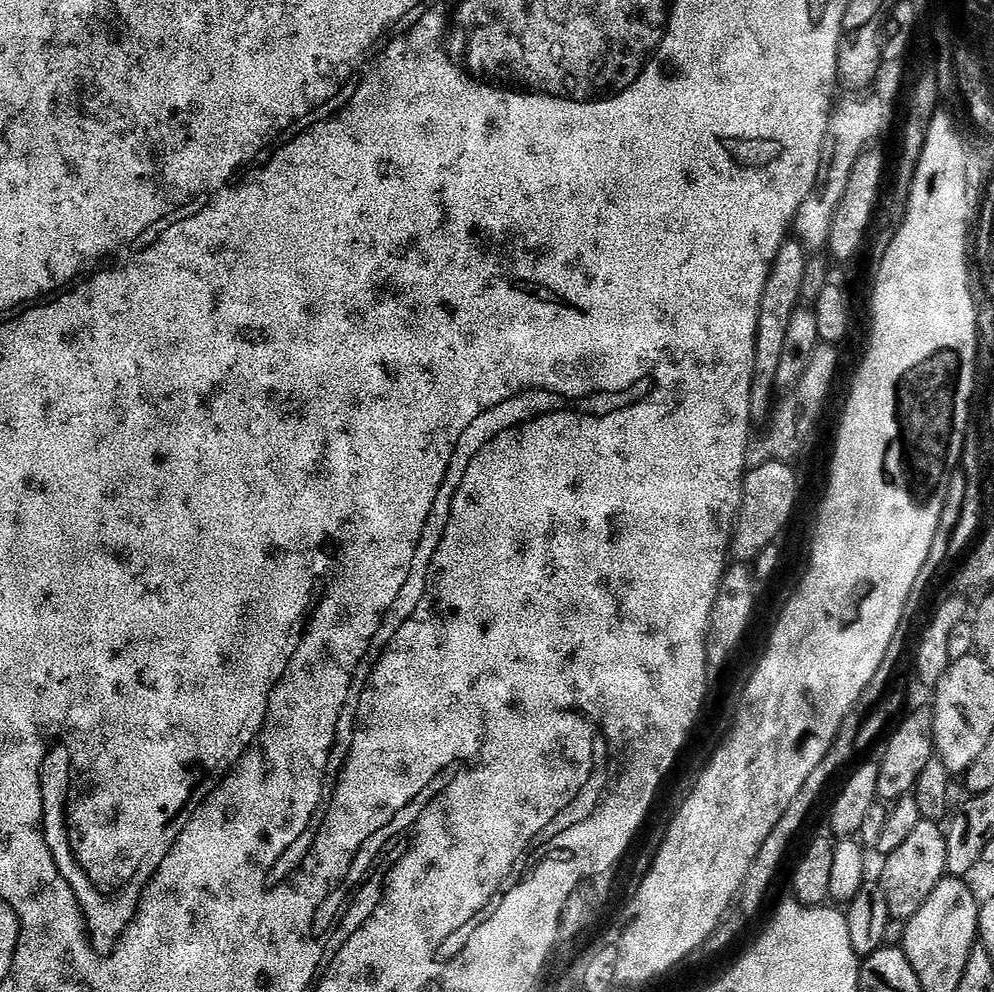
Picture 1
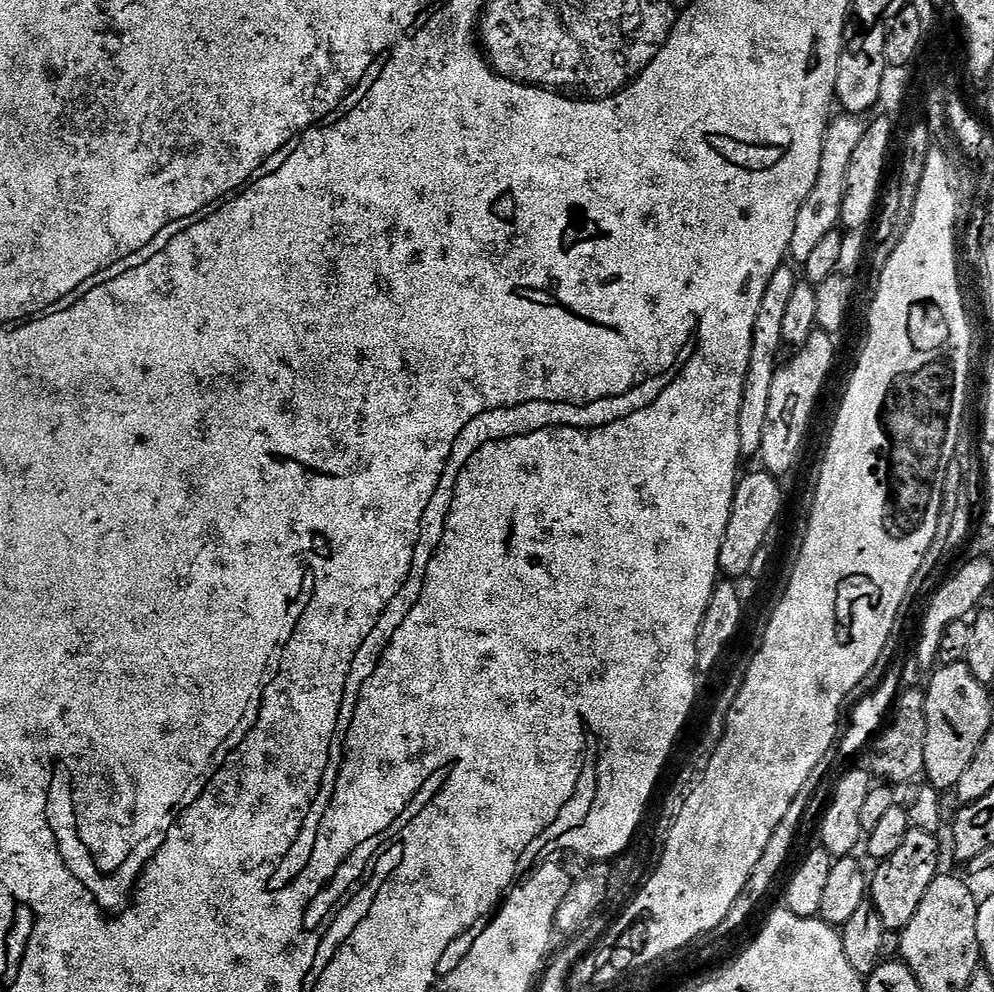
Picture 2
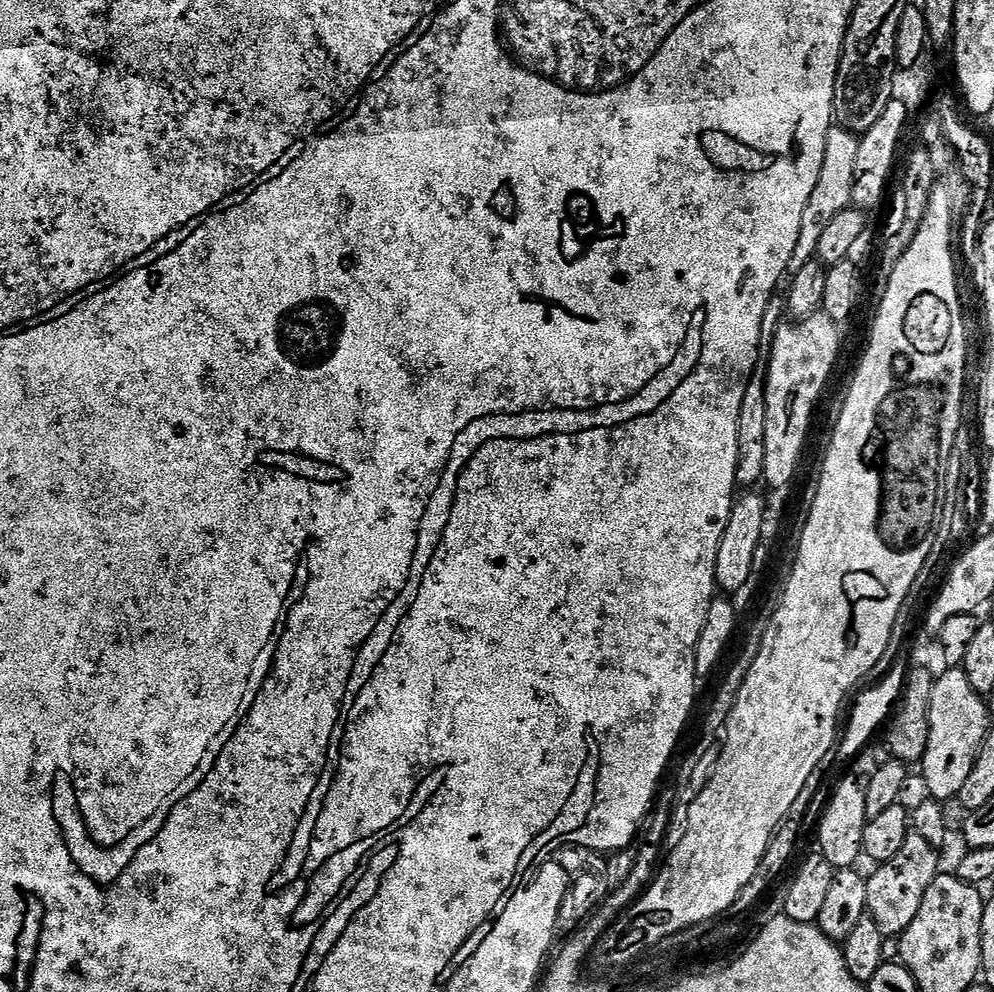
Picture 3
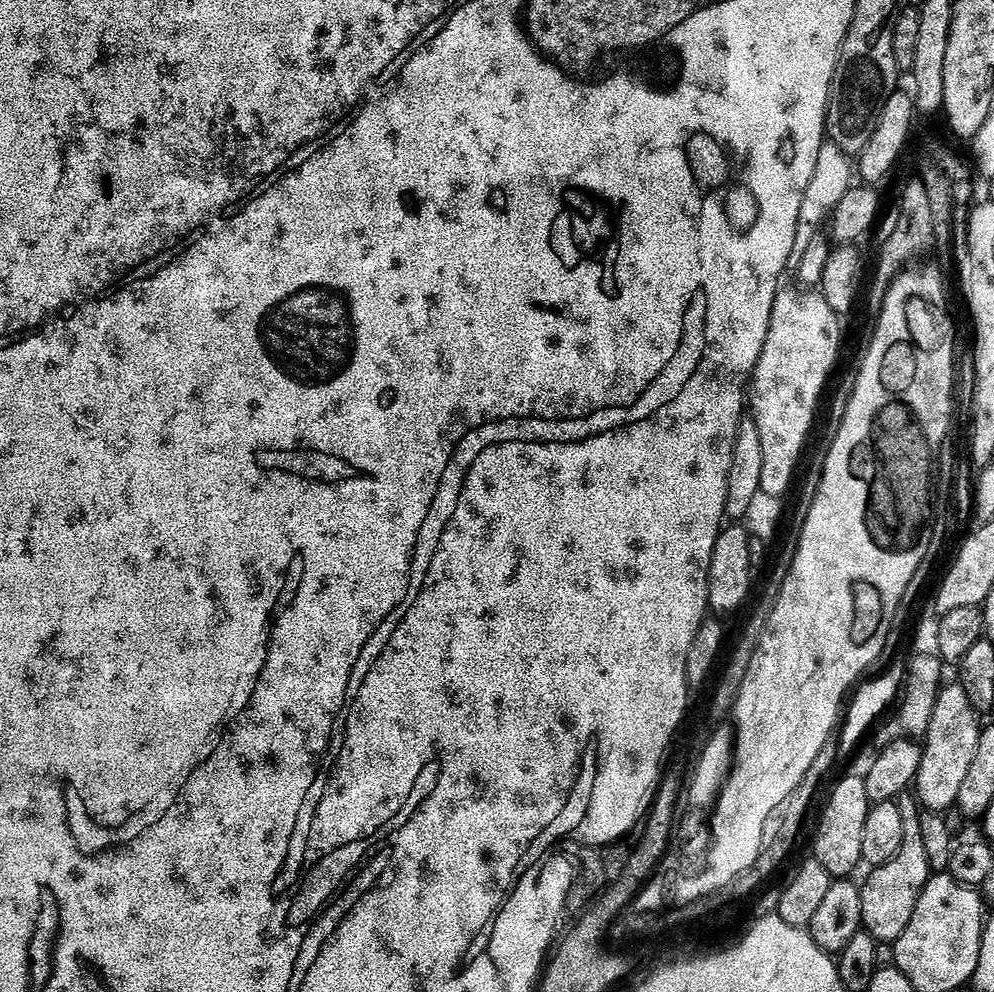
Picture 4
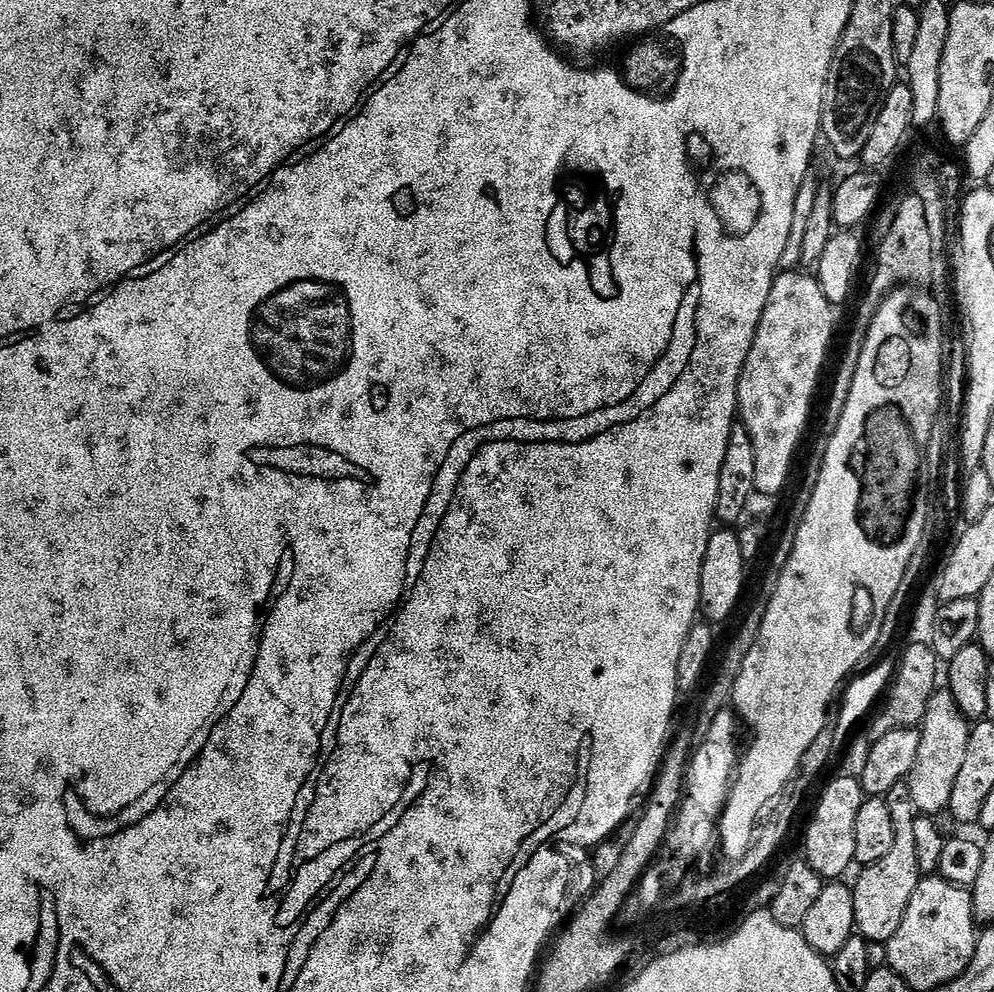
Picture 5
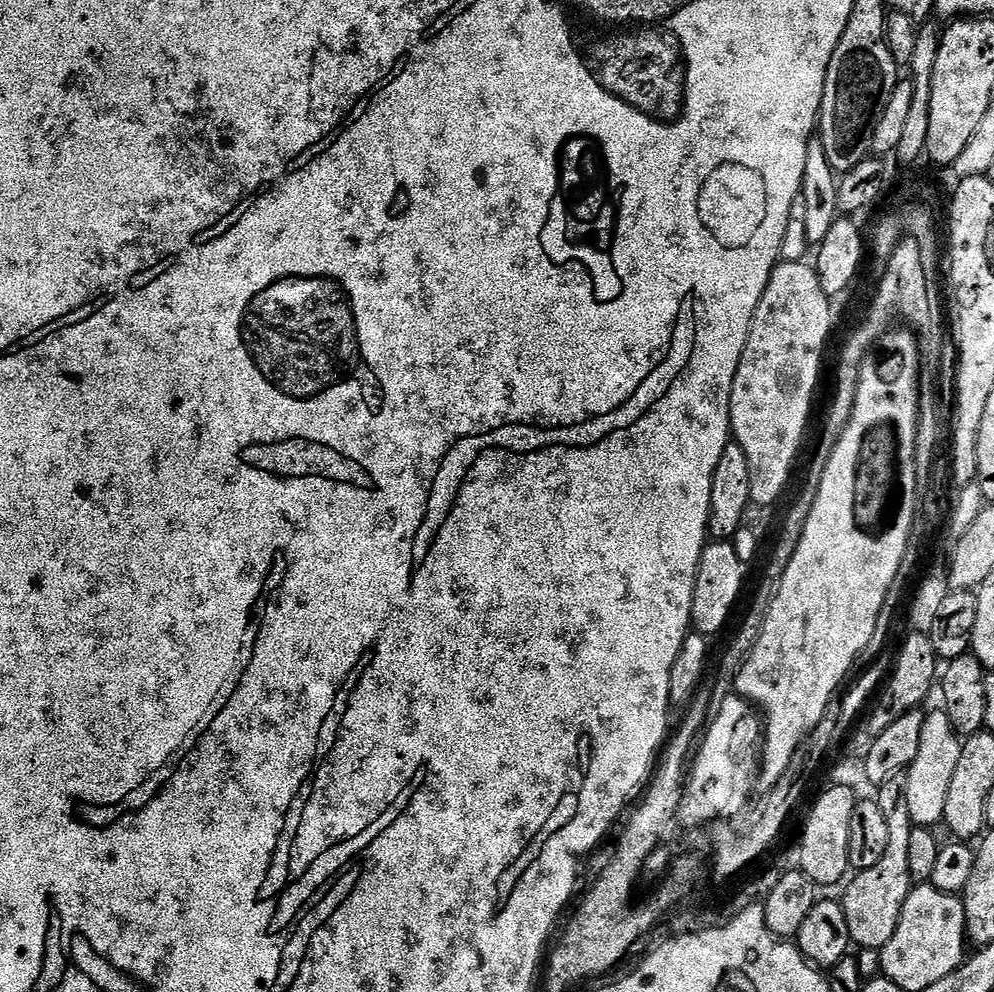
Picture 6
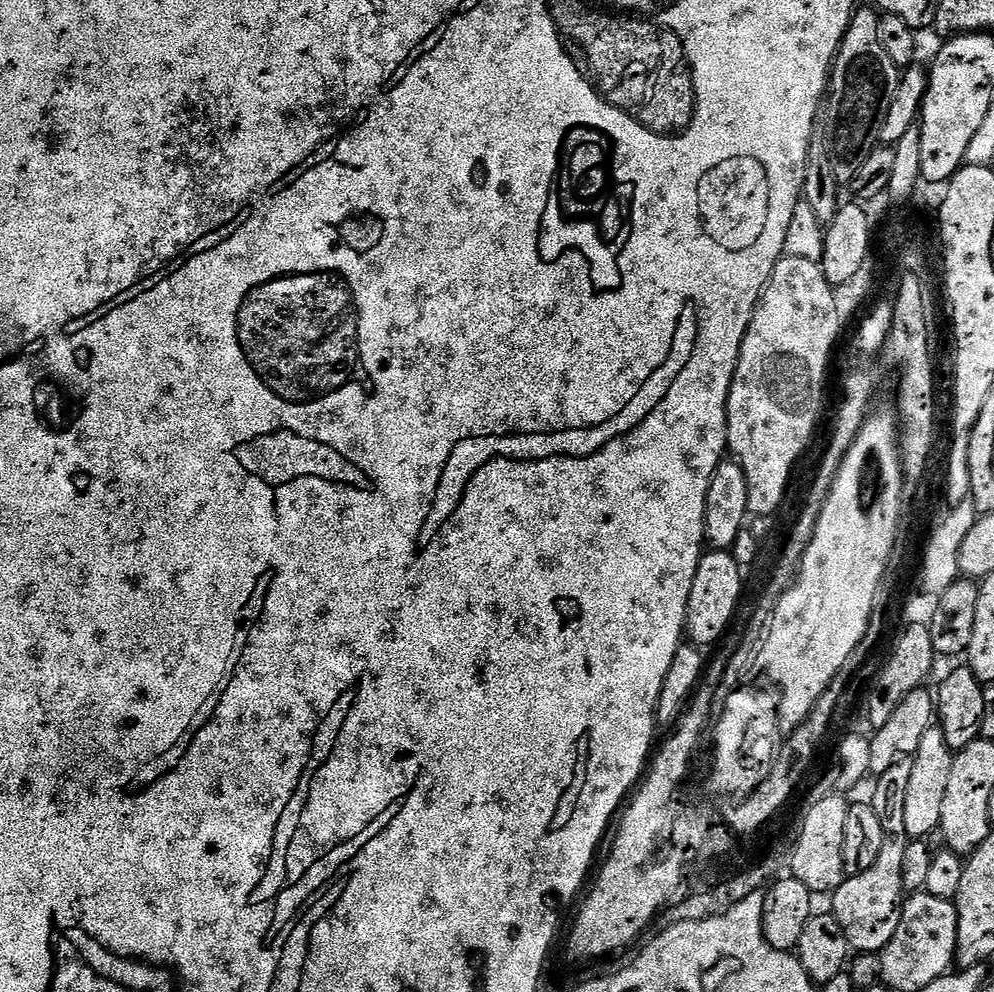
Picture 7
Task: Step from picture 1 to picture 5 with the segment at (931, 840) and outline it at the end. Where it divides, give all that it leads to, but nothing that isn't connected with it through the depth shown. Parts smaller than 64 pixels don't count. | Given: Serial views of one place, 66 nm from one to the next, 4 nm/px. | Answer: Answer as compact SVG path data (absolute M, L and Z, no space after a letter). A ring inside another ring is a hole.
M906 782L894 786L886 799L890 816L894 818L894 846L882 862L867 865L856 884L851 885L856 932L869 944L887 944L894 934L898 934L898 926L902 926L902 918L906 918L906 906L910 906L910 898L914 898L914 890L918 890L922 879L918 866L918 841L914 838L914 822L918 813L910 786Z

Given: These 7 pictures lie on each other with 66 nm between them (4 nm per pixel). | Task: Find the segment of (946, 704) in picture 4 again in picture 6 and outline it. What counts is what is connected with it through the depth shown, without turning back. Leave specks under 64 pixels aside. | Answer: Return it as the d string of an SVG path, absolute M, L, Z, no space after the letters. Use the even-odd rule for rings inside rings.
M928 712L922 726L922 742L918 746L918 758L907 770L906 802L910 805L910 818L916 826L936 826L944 819L946 794L950 794L950 782L958 767L962 737L954 730L947 712Z

